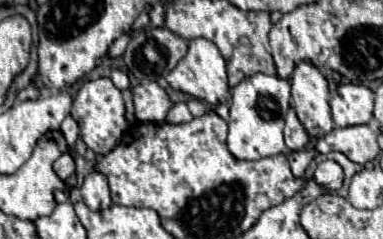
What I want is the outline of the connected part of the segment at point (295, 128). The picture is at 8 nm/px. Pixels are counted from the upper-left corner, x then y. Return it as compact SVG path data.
M293 110L287 114L285 120L285 144L289 150L303 150L309 144L309 136Z

